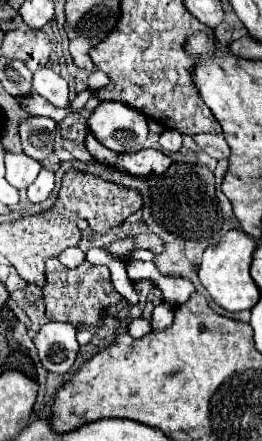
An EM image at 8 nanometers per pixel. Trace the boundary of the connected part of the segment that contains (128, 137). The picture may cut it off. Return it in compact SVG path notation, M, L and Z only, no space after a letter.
M102 103L90 119L88 129L94 137L112 151L140 151L148 137L148 123L140 111L126 107L124 103Z

